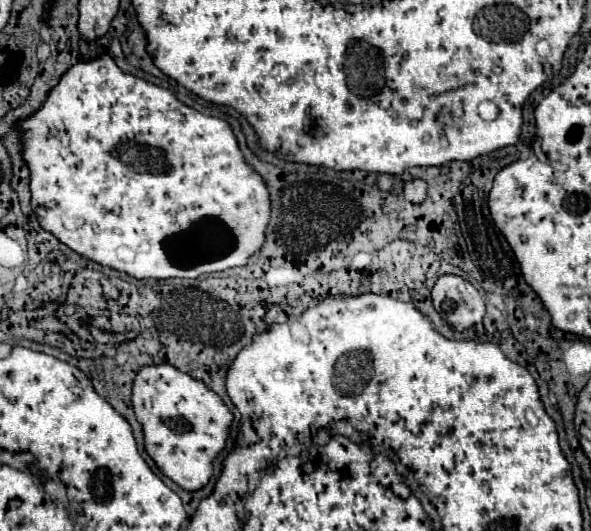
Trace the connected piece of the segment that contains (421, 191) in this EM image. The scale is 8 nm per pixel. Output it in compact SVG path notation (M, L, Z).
M412 179L404 185L404 197L410 203L422 203L426 199L426 183L422 179Z

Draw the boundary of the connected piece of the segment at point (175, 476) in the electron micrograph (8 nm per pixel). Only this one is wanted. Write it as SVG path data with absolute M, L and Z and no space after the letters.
M164 363L140 369L134 379L132 407L136 419L144 427L146 451L160 471L188 491L198 491L208 485L212 477L212 461L226 447L234 421L232 411L224 405L220 395L204 381Z

